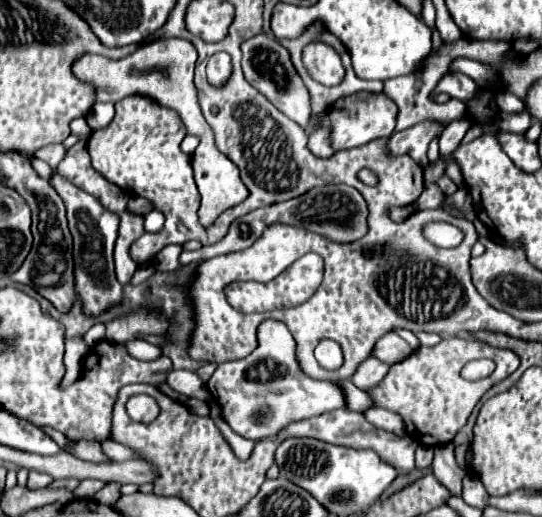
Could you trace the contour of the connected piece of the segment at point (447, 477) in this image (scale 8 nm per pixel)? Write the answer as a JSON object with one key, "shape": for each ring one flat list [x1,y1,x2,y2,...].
{"shape":[[453,443,435,447,433,473,453,495,459,495,461,493,461,479,465,477,465,471,455,461,455,453,453,451,455,451]]}

